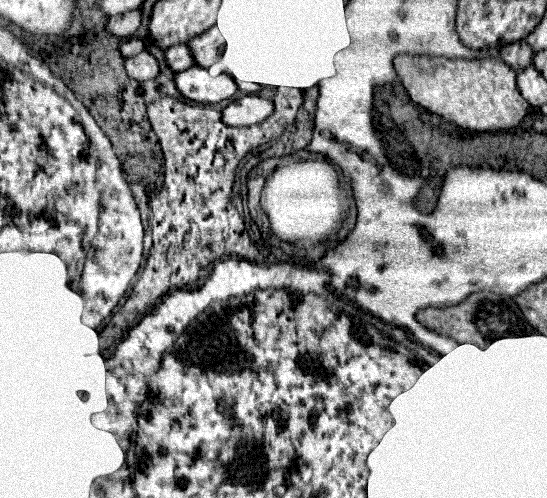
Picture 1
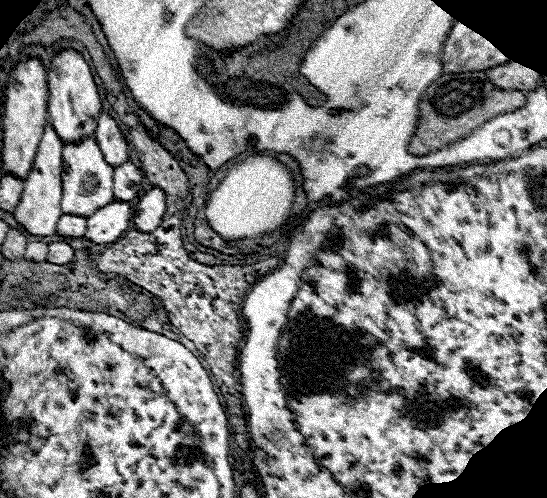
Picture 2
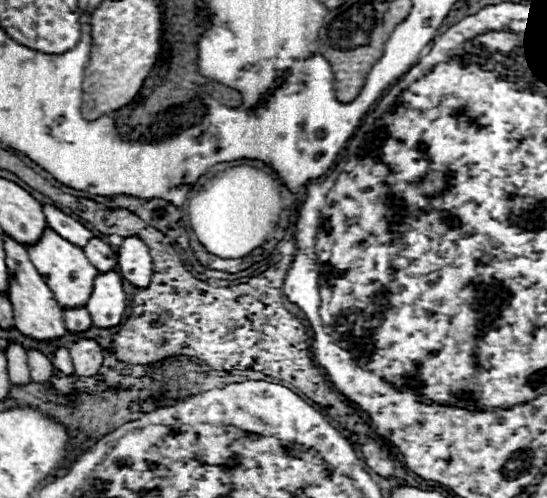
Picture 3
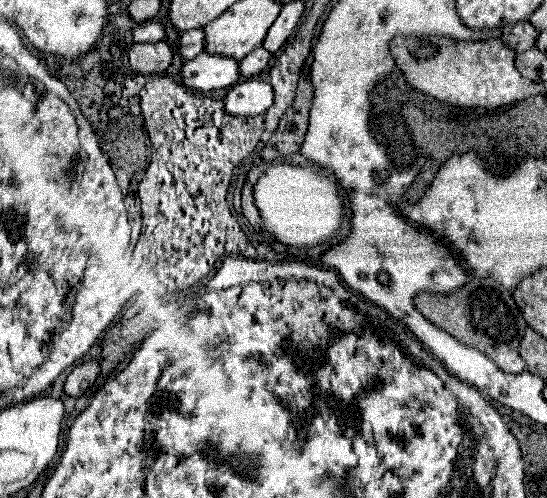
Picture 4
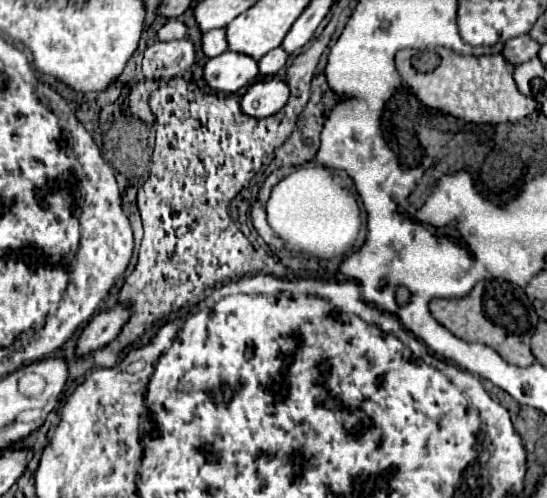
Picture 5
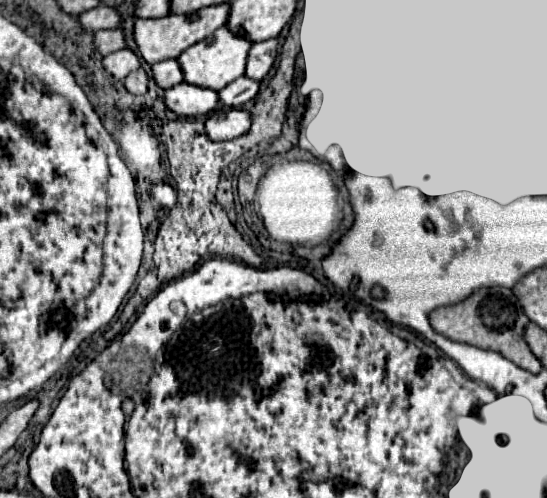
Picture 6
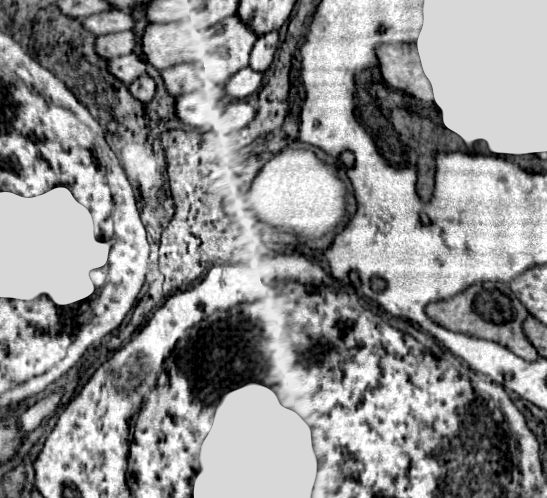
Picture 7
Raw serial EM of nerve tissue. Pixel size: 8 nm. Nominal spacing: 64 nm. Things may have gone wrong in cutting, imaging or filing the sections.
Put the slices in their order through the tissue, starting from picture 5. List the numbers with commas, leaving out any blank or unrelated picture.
5, 4, 3, 1, 2, 7, 6

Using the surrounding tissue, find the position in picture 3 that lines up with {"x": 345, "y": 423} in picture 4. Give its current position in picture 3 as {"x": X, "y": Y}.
{"x": 454, "y": 183}

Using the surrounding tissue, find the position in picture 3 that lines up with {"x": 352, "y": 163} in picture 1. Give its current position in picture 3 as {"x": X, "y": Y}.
{"x": 194, "y": 167}

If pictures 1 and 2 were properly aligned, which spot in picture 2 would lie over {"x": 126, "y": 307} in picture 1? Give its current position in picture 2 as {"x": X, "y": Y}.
{"x": 226, "y": 396}

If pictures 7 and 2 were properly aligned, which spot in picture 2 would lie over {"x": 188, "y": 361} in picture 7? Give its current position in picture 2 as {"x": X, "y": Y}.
{"x": 303, "y": 387}

